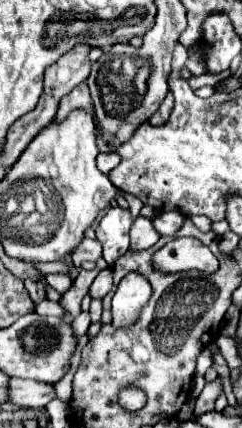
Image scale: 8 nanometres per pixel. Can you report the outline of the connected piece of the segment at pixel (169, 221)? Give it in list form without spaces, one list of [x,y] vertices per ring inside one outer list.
[[[160,212],[156,218],[154,218],[154,228],[164,236],[174,236],[178,230],[180,230],[180,226],[184,224],[184,220],[186,220],[186,216],[182,214],[182,212]]]

